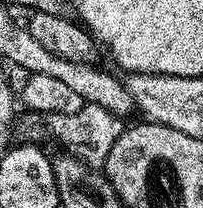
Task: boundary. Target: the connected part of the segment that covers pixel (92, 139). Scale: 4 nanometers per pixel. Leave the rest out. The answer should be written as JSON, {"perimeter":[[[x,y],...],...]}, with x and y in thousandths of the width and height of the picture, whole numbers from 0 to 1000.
{"perimeter":[[[409,495],[394,524],[374,524],[374,543],[217,553],[202,534],[128,534],[94,548],[79,572],[79,649],[94,673],[207,697],[222,692],[222,668],[251,668],[305,702],[291,712],[320,740],[374,755],[468,813],[517,808],[532,736],[552,736],[552,697],[571,697],[606,620],[611,591],[586,558],[468,495]]]}

